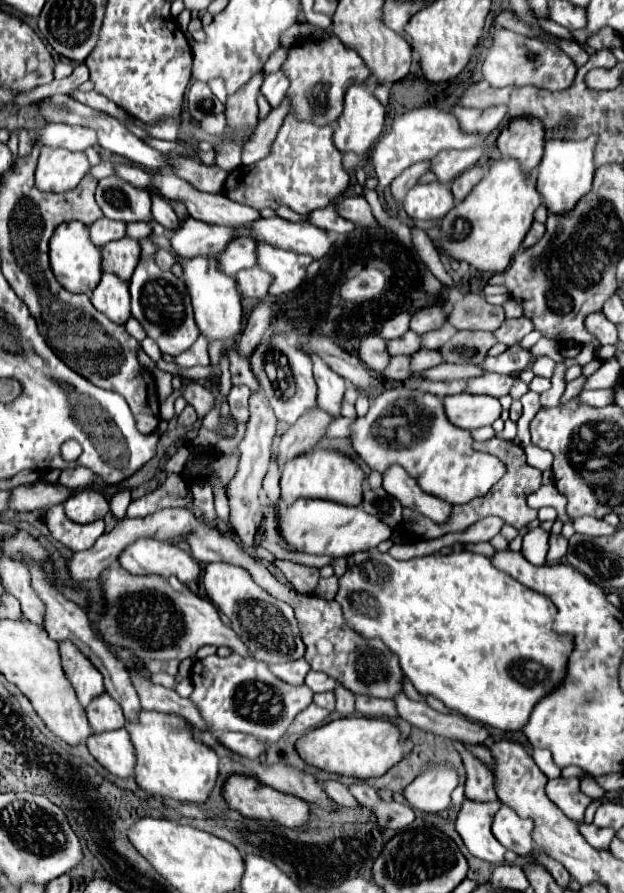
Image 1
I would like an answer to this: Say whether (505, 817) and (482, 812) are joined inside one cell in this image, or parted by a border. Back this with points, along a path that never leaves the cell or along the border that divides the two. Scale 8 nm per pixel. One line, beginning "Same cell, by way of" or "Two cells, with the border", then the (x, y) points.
Two cells, with the border (502, 805), (493, 817), (492, 832), (506, 850)

